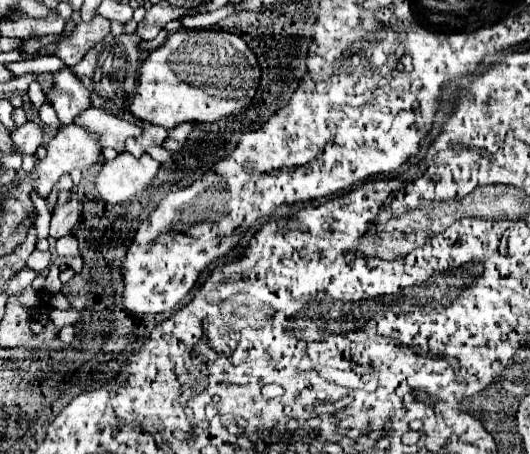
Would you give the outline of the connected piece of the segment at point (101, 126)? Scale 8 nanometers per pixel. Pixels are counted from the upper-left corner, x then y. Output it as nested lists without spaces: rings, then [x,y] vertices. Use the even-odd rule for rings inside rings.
[[[90,107],[86,109],[82,115],[78,115],[76,125],[82,125],[88,131],[94,131],[102,137],[102,147],[112,147],[118,153],[124,153],[124,145],[126,139],[132,135],[142,135],[142,127],[140,125],[132,125],[116,115],[110,115],[102,109]]]

